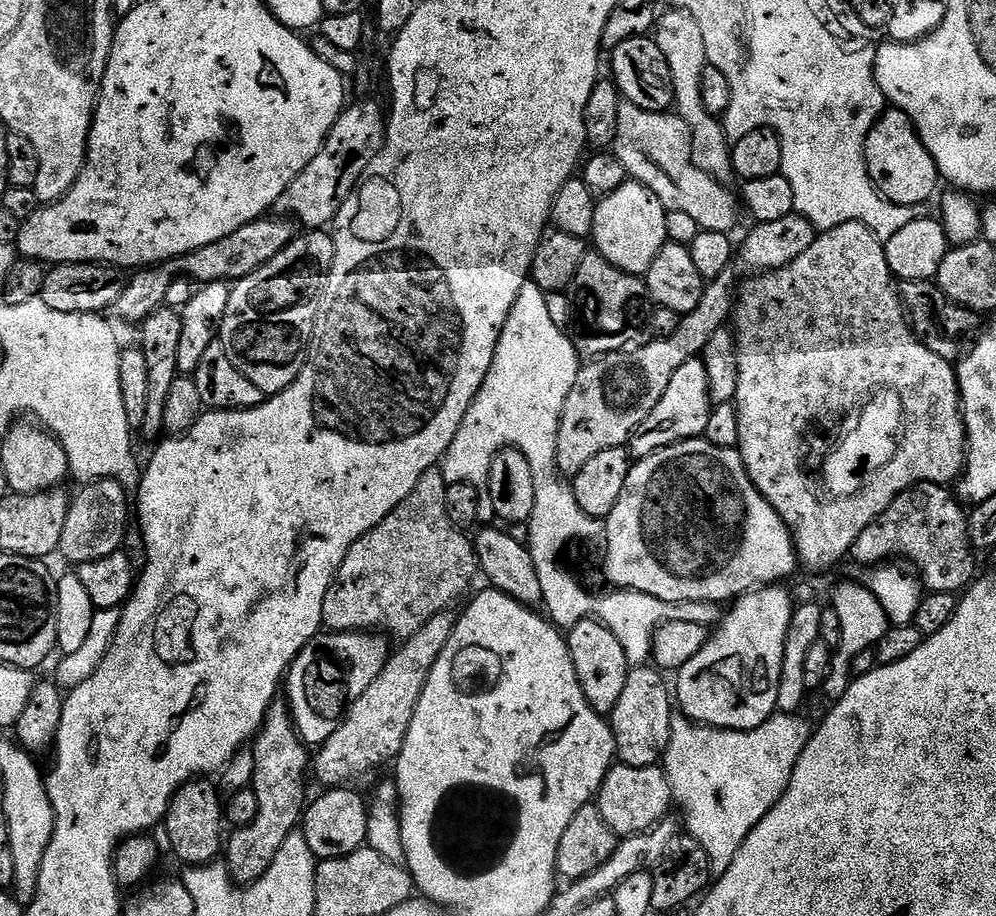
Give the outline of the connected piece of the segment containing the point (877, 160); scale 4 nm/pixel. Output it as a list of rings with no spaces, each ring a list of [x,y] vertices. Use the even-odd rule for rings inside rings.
[[[889,107],[877,120],[866,138],[864,157],[874,186],[890,202],[912,208],[916,204],[929,203],[933,199],[931,196],[937,195],[936,183],[941,183],[942,180],[940,171],[920,141],[912,119],[900,109]]]

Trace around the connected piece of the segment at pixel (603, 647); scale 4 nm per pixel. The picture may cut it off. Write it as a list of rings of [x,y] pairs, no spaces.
[[[591,618],[567,629],[566,639],[574,670],[578,674],[578,682],[582,686],[582,694],[586,694],[586,702],[590,702],[590,706],[599,716],[611,717],[614,706],[618,706],[618,697],[626,687],[626,678],[630,671],[622,642],[618,642],[618,638],[610,634],[606,625]]]

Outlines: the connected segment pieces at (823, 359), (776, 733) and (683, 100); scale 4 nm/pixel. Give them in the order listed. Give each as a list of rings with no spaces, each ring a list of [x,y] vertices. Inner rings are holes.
[[[850,222],[829,232],[819,233],[816,241],[810,246],[810,250],[806,250],[806,254],[794,258],[794,262],[790,262],[785,268],[753,275],[743,284],[744,281],[738,288],[740,297],[737,295],[734,300],[734,324],[736,320],[734,335],[736,338],[736,369],[738,370],[738,384],[734,403],[738,414],[738,451],[744,459],[748,477],[751,478],[753,486],[762,494],[762,498],[766,498],[766,502],[770,502],[770,506],[774,506],[774,510],[780,515],[785,526],[788,527],[799,563],[803,567],[805,564],[806,567],[813,568],[816,572],[824,572],[827,568],[834,567],[843,556],[847,557],[851,553],[858,534],[862,534],[862,530],[866,530],[870,526],[870,522],[877,520],[890,507],[892,499],[899,496],[901,492],[905,492],[908,488],[913,488],[921,482],[948,486],[959,481],[964,471],[968,434],[964,427],[964,413],[960,406],[960,387],[956,381],[956,369],[953,361],[944,360],[938,354],[934,354],[913,332],[912,325],[909,324],[904,310],[904,302],[900,298],[897,281],[894,279],[890,266],[884,257],[883,243],[871,230],[858,222]],[[886,387],[894,387],[895,393],[899,393],[900,401],[902,401],[902,410],[906,410],[903,428],[899,432],[899,442],[902,443],[904,448],[900,448],[900,452],[896,452],[894,457],[890,458],[889,464],[882,466],[872,475],[864,476],[861,485],[858,486],[858,489],[853,489],[853,494],[850,494],[850,496],[826,495],[826,506],[817,507],[816,504],[809,504],[805,498],[780,498],[780,470],[782,470],[782,478],[786,478],[784,474],[788,474],[788,478],[794,478],[792,472],[796,472],[796,455],[802,454],[806,450],[804,431],[811,424],[828,424],[835,416],[846,415],[856,403],[855,408],[865,398],[870,397],[872,393]],[[824,514],[826,514],[828,521],[822,526],[818,526],[818,521],[823,518]]]
[[[777,711],[762,726],[754,730],[739,732],[725,728],[709,728],[707,724],[694,724],[687,716],[676,714],[672,717],[670,742],[664,751],[662,767],[672,799],[684,811],[687,835],[696,839],[698,846],[706,850],[706,858],[712,867],[711,875],[718,878],[734,862],[734,854],[746,842],[750,830],[770,814],[770,810],[788,789],[794,766],[806,750],[814,731],[813,725],[803,720],[803,715]]]
[[[673,8],[665,13],[665,16],[663,13],[657,19],[654,39],[658,50],[662,50],[662,55],[666,58],[666,66],[670,66],[670,82],[674,86],[674,111],[688,123],[688,129],[692,135],[692,161],[694,166],[698,166],[698,170],[715,176],[721,182],[727,181],[727,176],[733,175],[730,141],[724,133],[723,123],[717,117],[712,116],[710,110],[706,110],[706,105],[702,102],[702,74],[710,67],[706,54],[706,42],[702,39],[702,30],[698,27],[698,22],[694,22],[692,15],[683,8]]]

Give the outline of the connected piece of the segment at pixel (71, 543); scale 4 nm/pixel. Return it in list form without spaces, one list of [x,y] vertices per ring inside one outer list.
[[[94,480],[83,485],[75,497],[71,497],[66,514],[66,530],[62,530],[62,542],[58,549],[72,563],[79,566],[86,562],[98,562],[106,554],[114,554],[125,547],[124,535],[128,532],[130,496],[123,484],[116,480]]]

